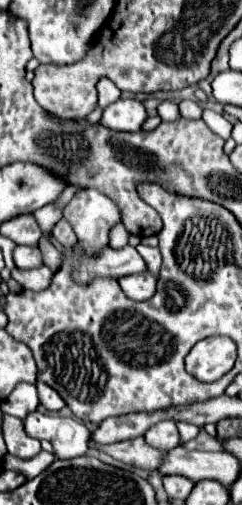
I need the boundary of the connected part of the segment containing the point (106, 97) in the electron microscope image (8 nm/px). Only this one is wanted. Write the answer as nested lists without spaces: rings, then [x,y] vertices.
[[[100,79],[100,83],[96,83],[96,89],[98,89],[98,105],[102,109],[120,97],[120,89],[110,79]]]

